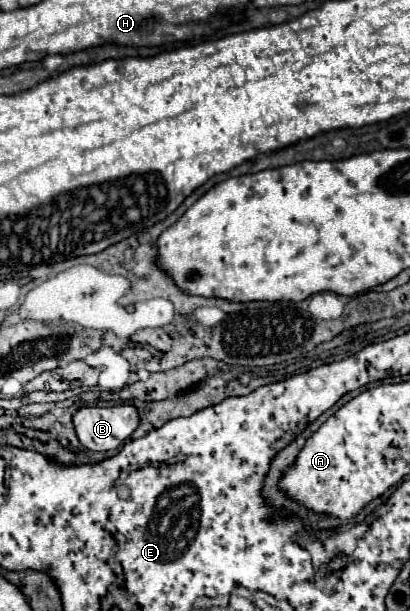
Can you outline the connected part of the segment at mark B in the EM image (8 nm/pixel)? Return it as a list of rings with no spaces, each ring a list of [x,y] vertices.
[[[84,406],[74,414],[76,436],[82,446],[94,452],[118,448],[140,424],[134,406]]]

